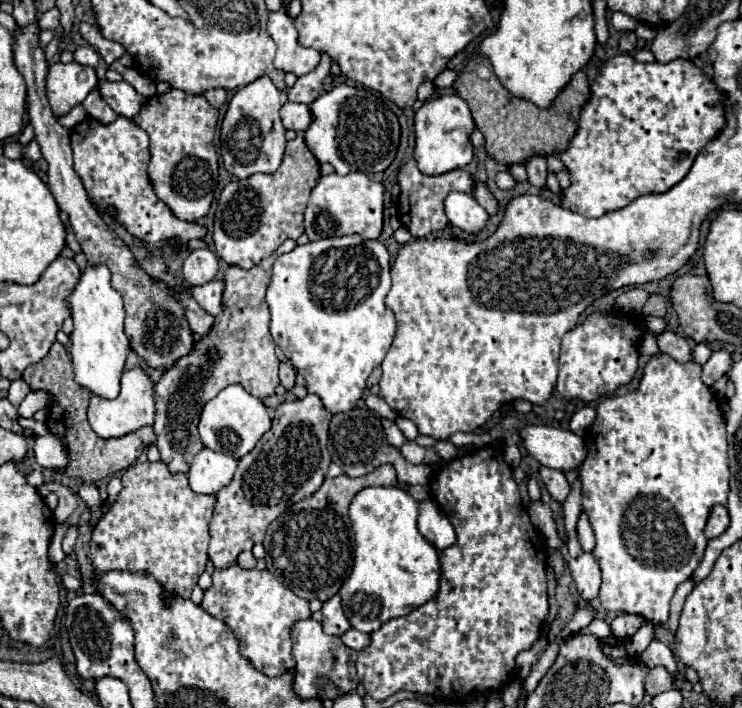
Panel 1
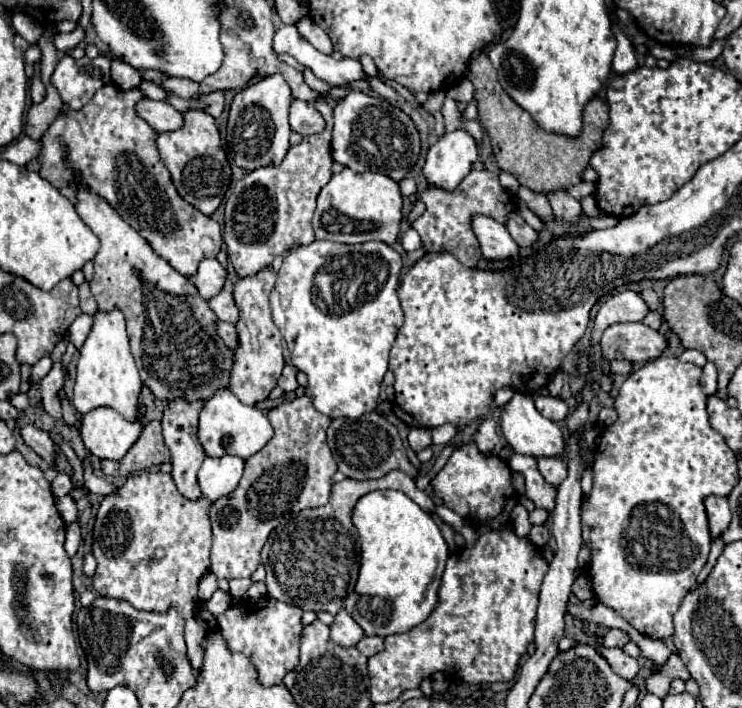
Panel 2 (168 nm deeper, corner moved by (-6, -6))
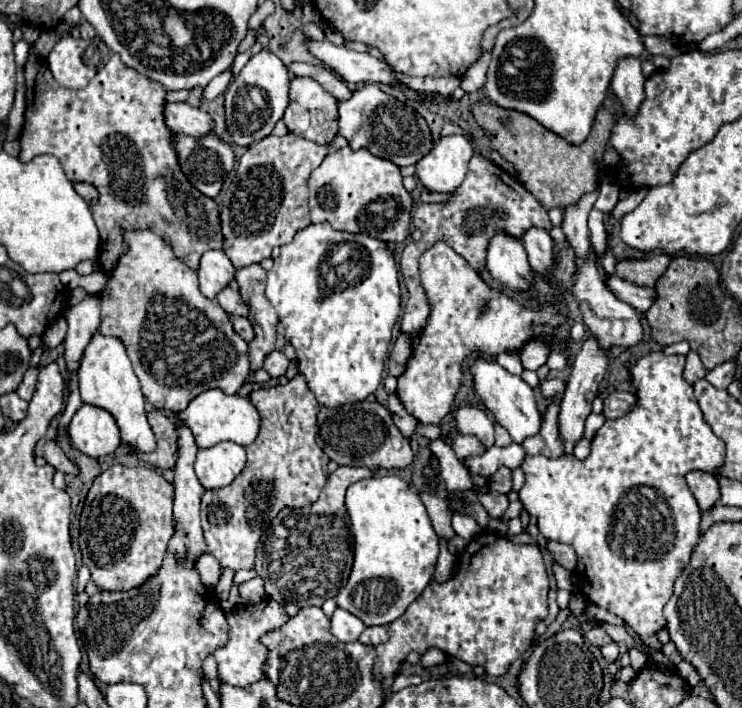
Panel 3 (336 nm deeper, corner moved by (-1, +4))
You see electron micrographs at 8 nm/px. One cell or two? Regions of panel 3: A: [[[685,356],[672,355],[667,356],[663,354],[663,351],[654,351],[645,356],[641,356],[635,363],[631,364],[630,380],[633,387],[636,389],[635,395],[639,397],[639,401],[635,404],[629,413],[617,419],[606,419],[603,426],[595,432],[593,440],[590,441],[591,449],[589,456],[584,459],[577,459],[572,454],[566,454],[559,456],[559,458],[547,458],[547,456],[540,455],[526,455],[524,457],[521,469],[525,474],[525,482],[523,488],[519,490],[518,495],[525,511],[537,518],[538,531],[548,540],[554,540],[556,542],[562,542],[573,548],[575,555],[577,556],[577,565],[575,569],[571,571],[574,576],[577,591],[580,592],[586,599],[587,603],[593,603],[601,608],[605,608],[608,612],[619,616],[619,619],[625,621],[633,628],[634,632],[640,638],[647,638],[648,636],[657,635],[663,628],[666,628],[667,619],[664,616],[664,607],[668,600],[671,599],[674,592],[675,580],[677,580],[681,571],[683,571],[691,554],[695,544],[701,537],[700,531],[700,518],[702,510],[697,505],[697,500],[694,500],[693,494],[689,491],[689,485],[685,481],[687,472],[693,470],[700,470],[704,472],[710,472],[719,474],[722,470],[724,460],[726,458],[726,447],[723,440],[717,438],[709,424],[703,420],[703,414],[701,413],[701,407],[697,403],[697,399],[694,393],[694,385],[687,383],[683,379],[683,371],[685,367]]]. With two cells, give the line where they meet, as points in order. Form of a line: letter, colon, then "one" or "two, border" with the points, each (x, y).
A: one

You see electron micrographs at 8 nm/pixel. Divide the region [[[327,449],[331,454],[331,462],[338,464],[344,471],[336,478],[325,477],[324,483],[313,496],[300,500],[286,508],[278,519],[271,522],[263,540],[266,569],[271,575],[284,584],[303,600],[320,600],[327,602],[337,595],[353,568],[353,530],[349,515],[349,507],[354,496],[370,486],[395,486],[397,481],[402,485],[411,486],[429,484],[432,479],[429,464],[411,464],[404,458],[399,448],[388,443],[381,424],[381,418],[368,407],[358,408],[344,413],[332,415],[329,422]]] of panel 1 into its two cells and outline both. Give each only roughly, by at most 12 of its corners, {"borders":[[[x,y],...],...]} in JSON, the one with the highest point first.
{"borders":[[[368,407],[332,415],[331,462],[352,478],[384,464],[402,485],[429,484],[429,464],[411,464],[388,443]],[[384,464],[325,477],[263,540],[266,569],[303,600],[327,602],[353,568],[349,507],[395,486]]]}

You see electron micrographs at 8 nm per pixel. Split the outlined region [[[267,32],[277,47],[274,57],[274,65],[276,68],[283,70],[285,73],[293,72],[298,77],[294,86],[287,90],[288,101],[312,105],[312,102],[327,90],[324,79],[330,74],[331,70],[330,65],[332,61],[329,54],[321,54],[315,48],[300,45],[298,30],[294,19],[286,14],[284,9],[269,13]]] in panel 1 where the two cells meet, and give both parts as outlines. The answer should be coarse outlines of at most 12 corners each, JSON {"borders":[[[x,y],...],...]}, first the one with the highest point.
{"borders":[[[269,13],[276,68],[297,77],[317,68],[322,54],[299,44],[294,19]],[[329,54],[298,77],[288,101],[312,105],[327,90]]]}

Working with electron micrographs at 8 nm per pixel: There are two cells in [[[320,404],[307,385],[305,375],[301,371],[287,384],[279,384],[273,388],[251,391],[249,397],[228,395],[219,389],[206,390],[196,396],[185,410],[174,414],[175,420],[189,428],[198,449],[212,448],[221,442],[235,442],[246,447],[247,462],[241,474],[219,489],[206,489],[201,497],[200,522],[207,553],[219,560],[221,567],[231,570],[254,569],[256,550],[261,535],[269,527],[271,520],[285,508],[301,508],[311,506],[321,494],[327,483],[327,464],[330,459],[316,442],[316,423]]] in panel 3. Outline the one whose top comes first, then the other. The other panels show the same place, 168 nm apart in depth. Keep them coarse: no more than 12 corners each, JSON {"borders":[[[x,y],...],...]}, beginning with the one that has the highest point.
{"borders":[[[301,371],[251,391],[241,474],[201,497],[207,553],[254,569],[285,508],[311,506],[330,459]],[[196,396],[175,420],[198,449],[249,446],[260,416],[249,397]]]}

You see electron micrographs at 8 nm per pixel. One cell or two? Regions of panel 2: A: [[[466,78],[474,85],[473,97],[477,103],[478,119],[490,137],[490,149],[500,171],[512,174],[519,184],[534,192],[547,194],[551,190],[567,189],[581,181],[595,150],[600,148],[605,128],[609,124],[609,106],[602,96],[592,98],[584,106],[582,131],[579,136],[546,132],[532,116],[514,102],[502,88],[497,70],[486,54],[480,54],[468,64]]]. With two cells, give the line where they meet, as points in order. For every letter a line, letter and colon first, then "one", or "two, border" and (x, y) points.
A: one

